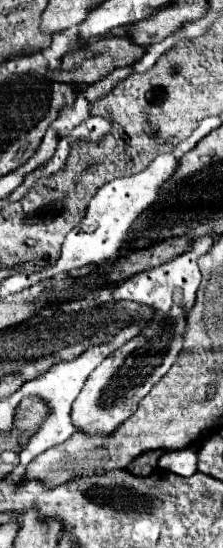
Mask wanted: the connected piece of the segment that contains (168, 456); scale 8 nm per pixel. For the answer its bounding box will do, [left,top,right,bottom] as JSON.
[158,447,196,477]

